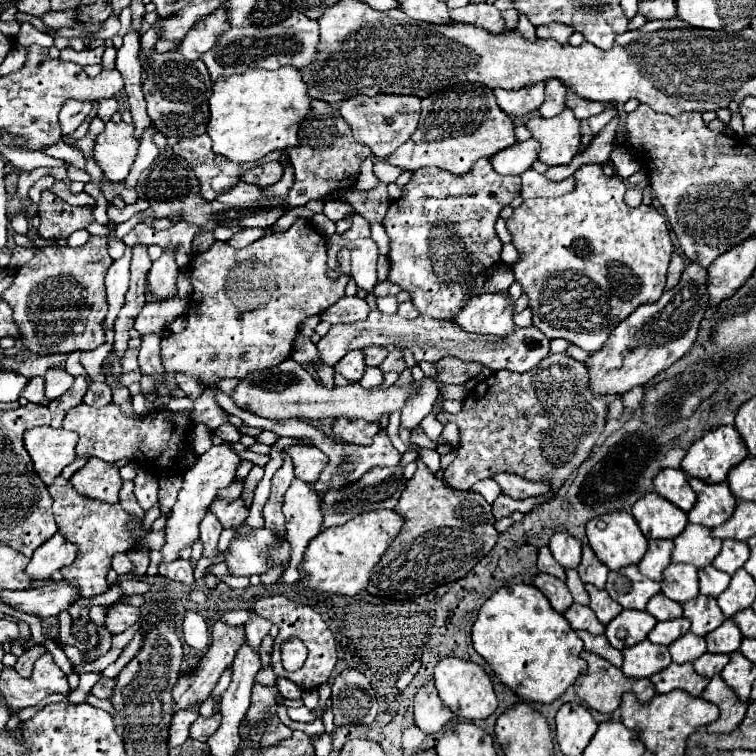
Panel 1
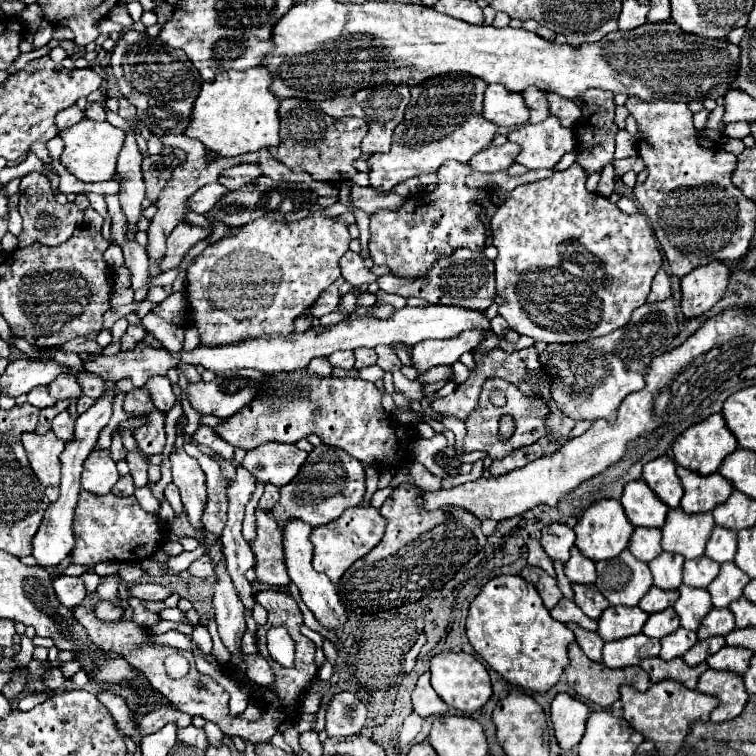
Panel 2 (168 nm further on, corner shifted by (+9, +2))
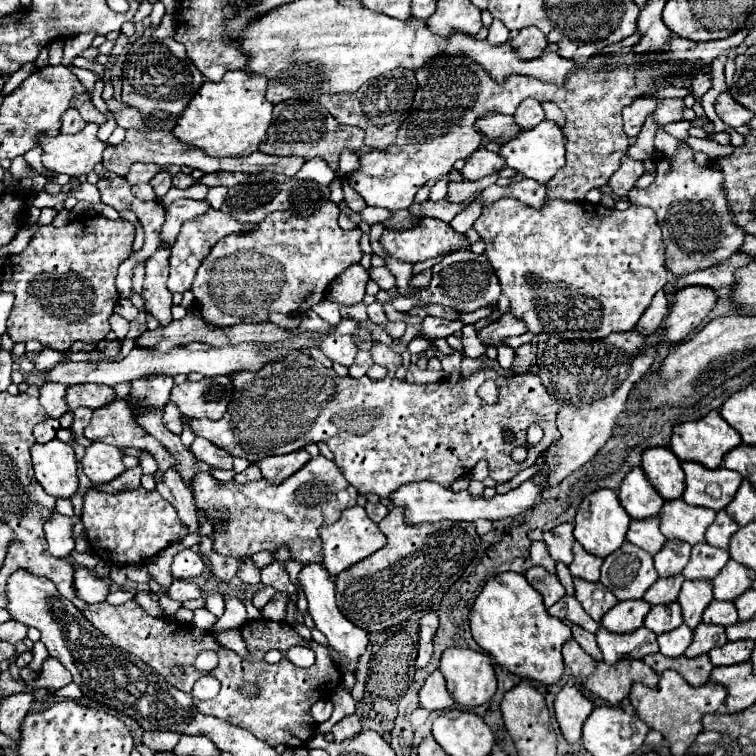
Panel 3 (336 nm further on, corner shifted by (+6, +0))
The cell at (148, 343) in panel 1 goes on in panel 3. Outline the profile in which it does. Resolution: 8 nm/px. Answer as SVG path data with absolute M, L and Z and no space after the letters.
M167 402L167 406L163 408L163 424L175 434L181 434L181 430L183 430L183 426L181 426L181 412L171 402Z

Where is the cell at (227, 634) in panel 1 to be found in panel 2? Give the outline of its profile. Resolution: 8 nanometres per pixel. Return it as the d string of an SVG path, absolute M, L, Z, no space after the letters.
M166 704L166 706L156 706L154 712L150 712L148 716L144 716L144 718L138 722L138 730L140 730L142 734L154 734L154 732L158 732L162 726L166 726L168 722L176 724L178 728L186 728L186 726L190 726L192 716L188 716L188 714L172 708L170 704Z

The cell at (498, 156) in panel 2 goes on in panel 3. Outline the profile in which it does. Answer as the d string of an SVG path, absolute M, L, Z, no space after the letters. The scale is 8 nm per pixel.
M479 148L475 154L467 158L467 164L463 166L461 174L465 180L479 180L489 174L497 174L501 168L505 168L503 156L489 152L485 148Z

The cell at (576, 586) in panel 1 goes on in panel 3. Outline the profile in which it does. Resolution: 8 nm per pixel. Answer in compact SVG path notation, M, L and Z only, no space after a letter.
M557 562L557 576L559 576L561 584L563 584L565 590L567 590L567 596L573 596L573 594L575 594L575 590L573 590L573 576L571 576L569 568L567 568L563 562Z

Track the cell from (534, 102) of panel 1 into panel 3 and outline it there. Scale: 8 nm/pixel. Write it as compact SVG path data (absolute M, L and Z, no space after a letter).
M487 112L477 122L475 128L483 132L487 138L515 138L521 128L515 124L513 116L501 114L501 112Z

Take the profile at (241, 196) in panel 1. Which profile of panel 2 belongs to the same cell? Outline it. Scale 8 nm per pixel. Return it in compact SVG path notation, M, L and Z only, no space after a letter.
M212 182L204 188L200 188L196 194L192 194L186 200L186 208L196 212L196 214L206 214L214 208L214 204L220 200L220 196L224 196L228 192L226 186L220 186L218 182Z

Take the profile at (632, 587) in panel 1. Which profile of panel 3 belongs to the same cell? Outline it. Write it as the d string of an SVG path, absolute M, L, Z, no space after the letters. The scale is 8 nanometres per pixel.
M625 542L607 556L601 566L601 584L613 592L617 600L639 600L657 578L653 558L631 542Z

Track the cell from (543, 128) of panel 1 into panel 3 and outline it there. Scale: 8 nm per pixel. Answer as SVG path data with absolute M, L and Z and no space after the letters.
M543 120L539 126L531 128L531 130L521 130L515 138L507 140L503 146L501 146L501 156L505 158L507 166L521 172L525 178L533 178L541 184L549 182L559 168L563 168L565 164L565 136L563 136L563 130L559 130L557 124L551 124L549 120Z

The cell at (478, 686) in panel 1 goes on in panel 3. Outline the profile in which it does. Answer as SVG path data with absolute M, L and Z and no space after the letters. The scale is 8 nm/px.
M447 648L441 656L439 670L453 700L461 706L481 706L491 700L497 690L491 658L483 652Z

